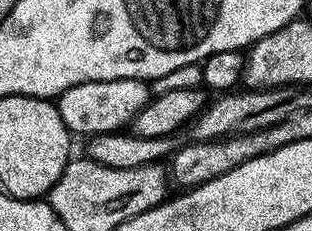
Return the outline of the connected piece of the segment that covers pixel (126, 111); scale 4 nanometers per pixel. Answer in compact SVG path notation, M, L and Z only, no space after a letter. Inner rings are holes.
M92 80L79 86L71 86L67 91L56 97L55 105L63 122L69 127L70 133L82 132L85 138L97 133L118 133L124 126L130 125L135 115L143 110L151 99L151 88L144 80Z

